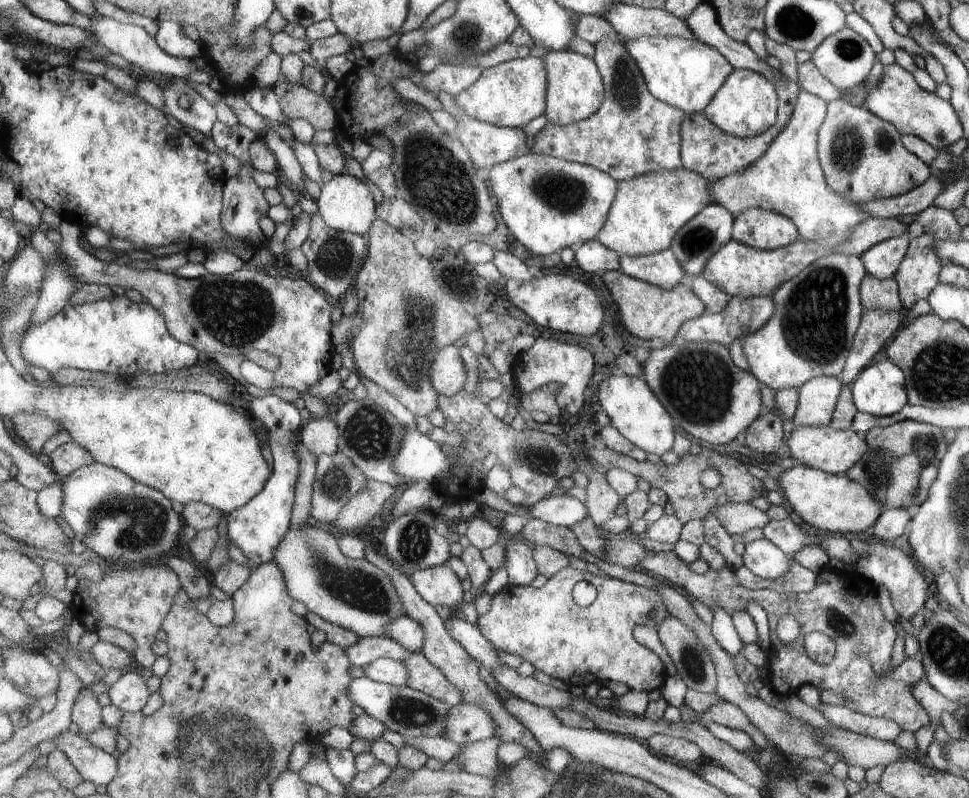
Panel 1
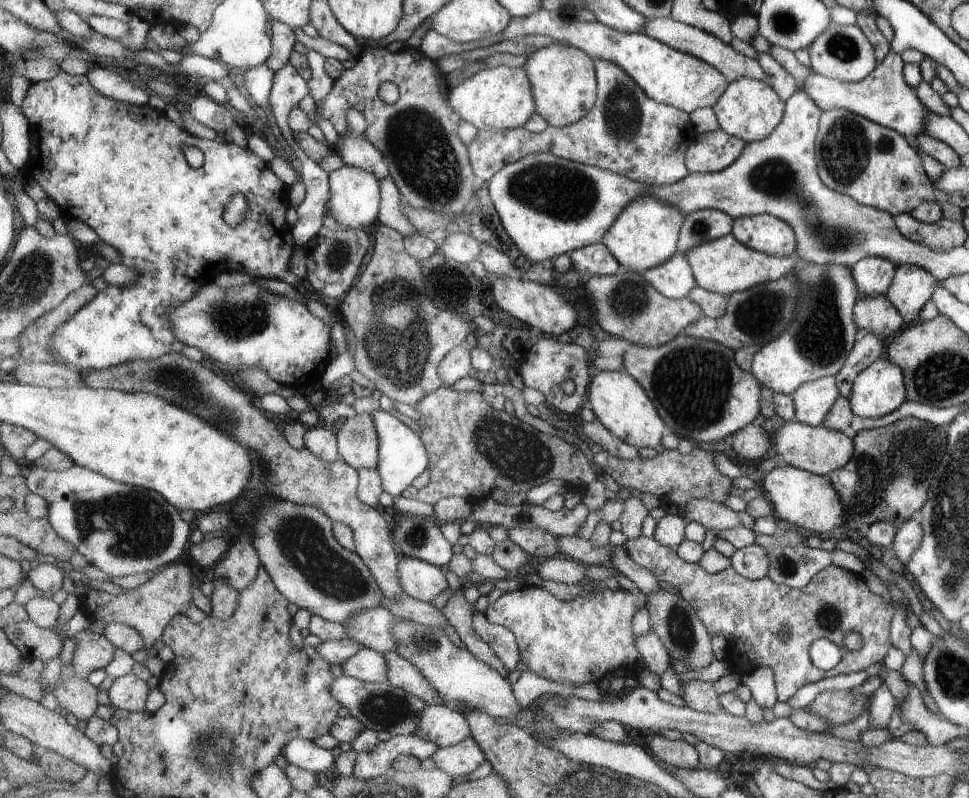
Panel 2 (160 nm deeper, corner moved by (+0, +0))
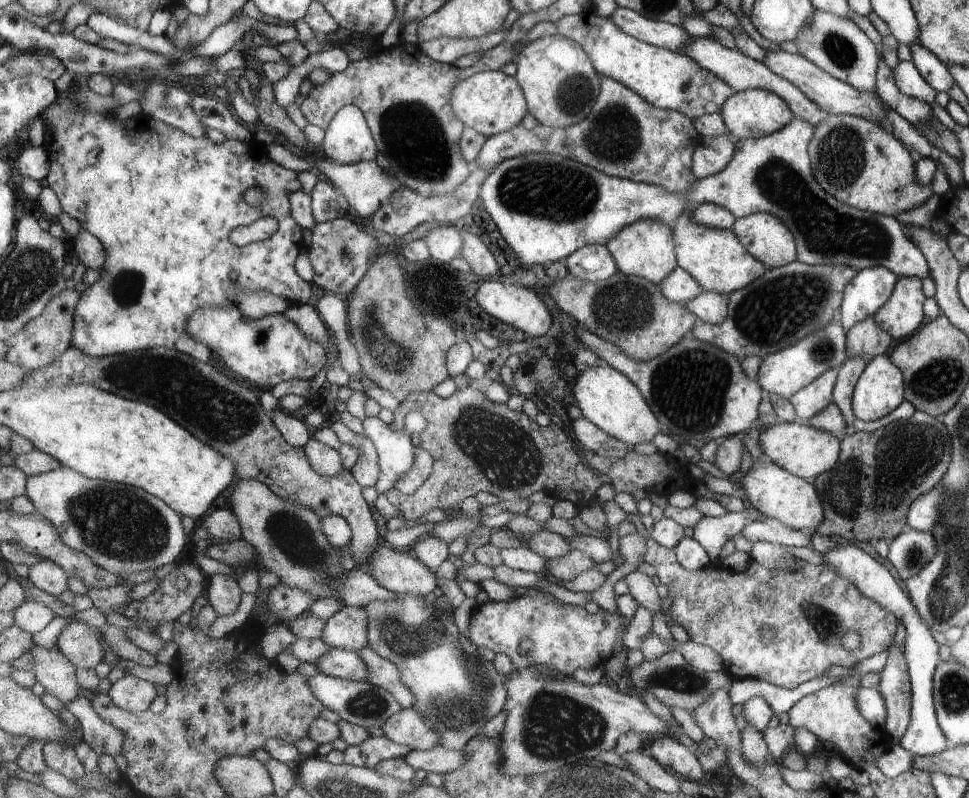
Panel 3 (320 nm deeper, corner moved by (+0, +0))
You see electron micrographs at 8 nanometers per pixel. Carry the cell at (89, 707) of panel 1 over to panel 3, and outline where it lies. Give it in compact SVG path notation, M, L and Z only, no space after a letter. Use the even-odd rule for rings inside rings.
M35 645L29 653L34 659L33 672L40 684L64 705L73 704L81 690L75 664L57 646L47 650Z

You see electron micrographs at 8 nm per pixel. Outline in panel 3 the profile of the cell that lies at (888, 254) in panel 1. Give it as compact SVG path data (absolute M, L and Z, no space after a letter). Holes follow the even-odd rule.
M877 265L858 270L857 275L846 284L841 307L836 314L845 332L889 300L898 277L890 269Z

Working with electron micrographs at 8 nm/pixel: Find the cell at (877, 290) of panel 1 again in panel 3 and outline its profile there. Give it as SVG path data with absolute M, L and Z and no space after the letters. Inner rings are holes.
M866 316L865 319L855 323L846 332L846 359L863 357L866 362L889 348L891 336L881 328L873 316Z

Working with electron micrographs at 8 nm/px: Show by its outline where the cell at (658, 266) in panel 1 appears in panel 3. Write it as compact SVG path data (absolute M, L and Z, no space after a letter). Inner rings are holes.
M679 266L671 271L658 285L662 295L667 300L680 305L684 305L703 291L699 284L695 282L695 279Z

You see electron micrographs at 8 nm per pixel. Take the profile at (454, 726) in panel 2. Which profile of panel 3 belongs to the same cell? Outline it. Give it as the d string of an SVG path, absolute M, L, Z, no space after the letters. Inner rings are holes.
M409 707L392 717L381 728L383 736L415 750L427 750L440 744L440 734L417 709Z

